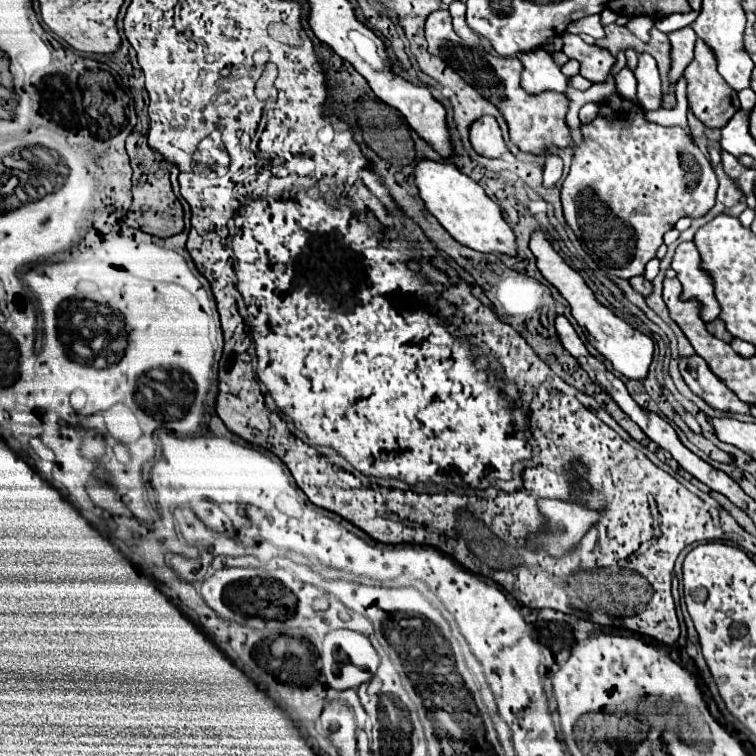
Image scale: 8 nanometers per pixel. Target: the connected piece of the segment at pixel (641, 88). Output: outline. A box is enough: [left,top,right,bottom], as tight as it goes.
[637,53,661,110]

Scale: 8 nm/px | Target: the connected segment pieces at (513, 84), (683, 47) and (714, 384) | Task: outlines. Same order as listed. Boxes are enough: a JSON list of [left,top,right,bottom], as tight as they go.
[[425,10,573,154],[669,26,697,88],[679,354,749,414]]

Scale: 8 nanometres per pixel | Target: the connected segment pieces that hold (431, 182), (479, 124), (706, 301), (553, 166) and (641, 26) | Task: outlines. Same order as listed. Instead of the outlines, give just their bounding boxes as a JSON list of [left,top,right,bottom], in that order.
[[415,160,517,256],[471,116,509,158],[671,242,721,323],[543,154,563,186],[626,16,654,38]]

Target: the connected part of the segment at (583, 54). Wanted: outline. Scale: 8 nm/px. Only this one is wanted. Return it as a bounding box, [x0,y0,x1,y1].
[561,34,615,84]

